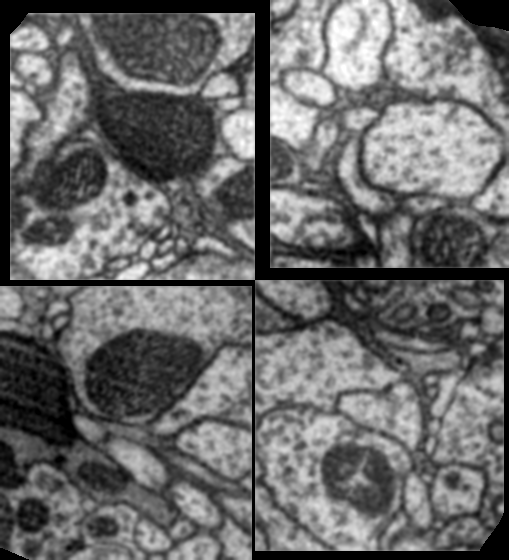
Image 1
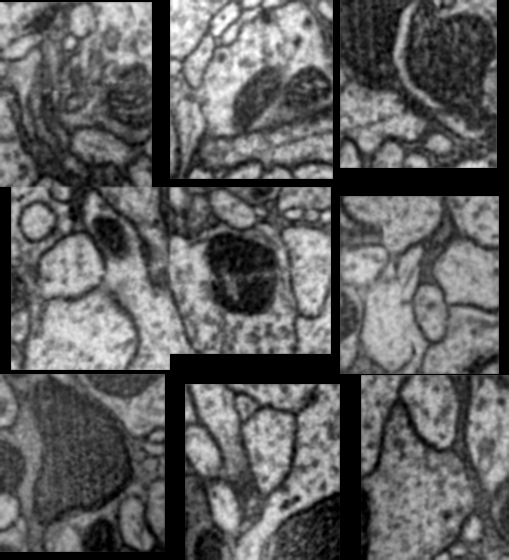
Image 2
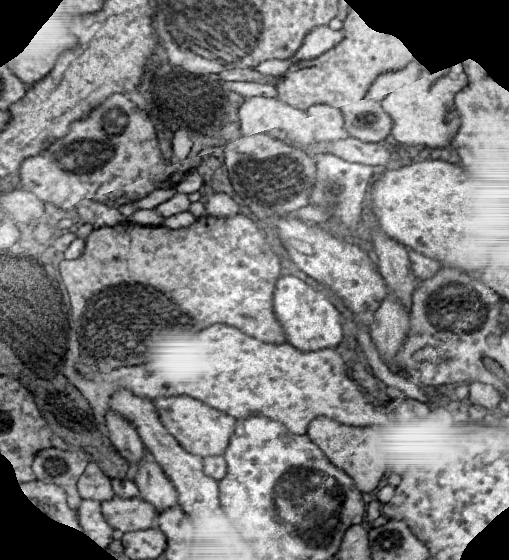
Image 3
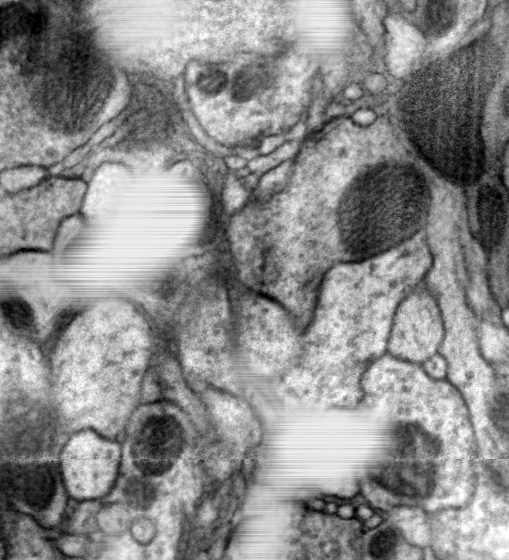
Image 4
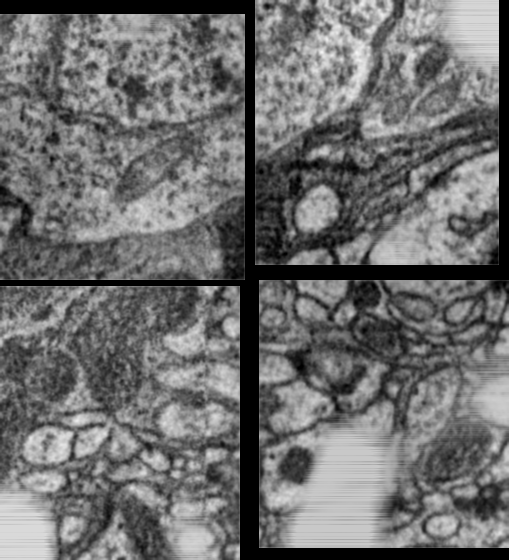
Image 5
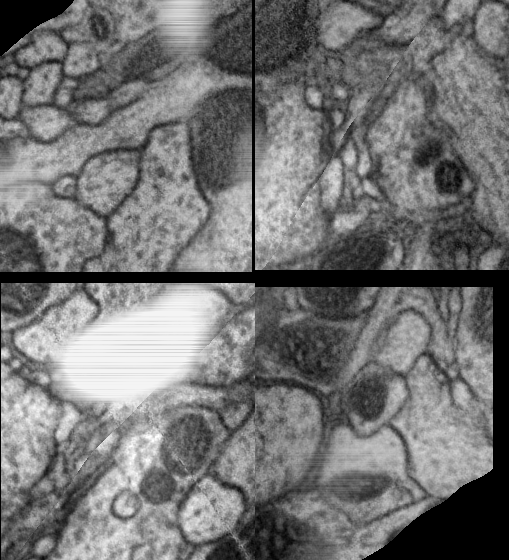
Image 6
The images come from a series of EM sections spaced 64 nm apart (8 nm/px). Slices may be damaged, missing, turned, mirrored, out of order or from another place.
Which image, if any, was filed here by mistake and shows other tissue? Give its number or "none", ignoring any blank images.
5

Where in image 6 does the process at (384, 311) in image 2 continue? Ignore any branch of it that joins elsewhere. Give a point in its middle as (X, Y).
(408, 340)

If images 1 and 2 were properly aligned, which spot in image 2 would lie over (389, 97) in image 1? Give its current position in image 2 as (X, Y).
(443, 233)

